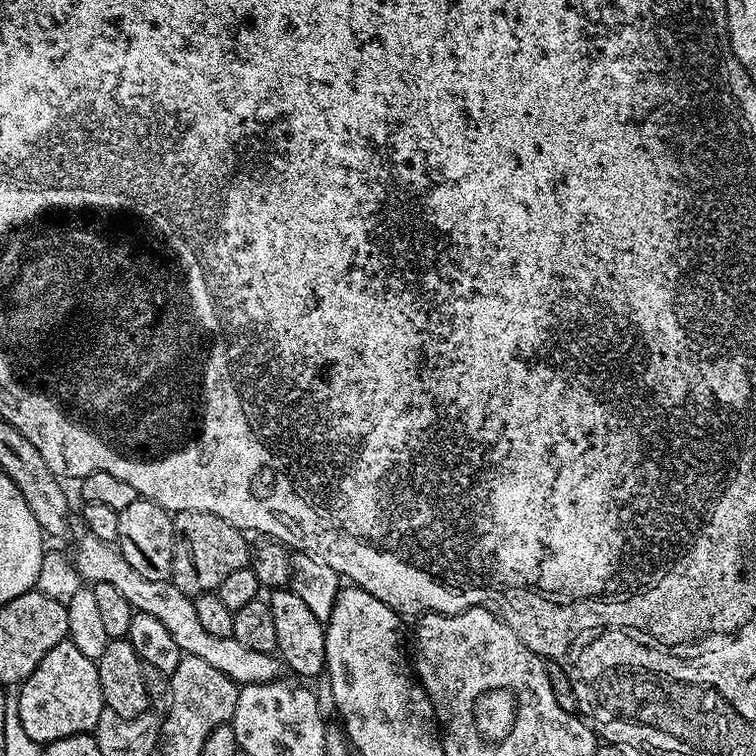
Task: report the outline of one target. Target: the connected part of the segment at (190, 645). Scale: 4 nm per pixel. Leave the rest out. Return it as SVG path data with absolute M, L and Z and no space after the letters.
M84 534L76 546L76 556L74 555L76 573L80 575L81 581L92 584L109 584L123 594L126 602L137 612L151 614L170 630L170 635L174 637L174 642L178 642L181 653L185 656L202 658L210 666L222 670L238 685L270 683L279 681L282 674L282 660L279 655L273 653L258 653L250 650L235 640L230 635L226 638L214 638L214 634L206 631L206 626L202 626L202 621L198 619L198 614L194 610L194 599L191 596L184 596L178 586L172 584L171 579L167 580L147 580L126 562L126 558L113 545L102 542L97 536Z

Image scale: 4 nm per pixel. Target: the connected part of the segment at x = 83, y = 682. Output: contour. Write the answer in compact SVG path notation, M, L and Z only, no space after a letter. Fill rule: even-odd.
M69 639L58 642L40 662L33 673L25 678L19 685L20 697L14 700L16 713L22 722L22 730L30 734L30 738L43 746L51 744L53 740L61 740L67 736L77 736L83 732L95 733L98 726L98 718L105 708L102 698L102 686L98 682L98 670L96 661L86 658L86 654L78 651Z

